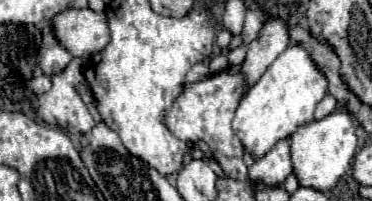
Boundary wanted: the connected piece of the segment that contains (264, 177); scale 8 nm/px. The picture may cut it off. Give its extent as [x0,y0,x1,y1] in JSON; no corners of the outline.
[249,139,293,185]

